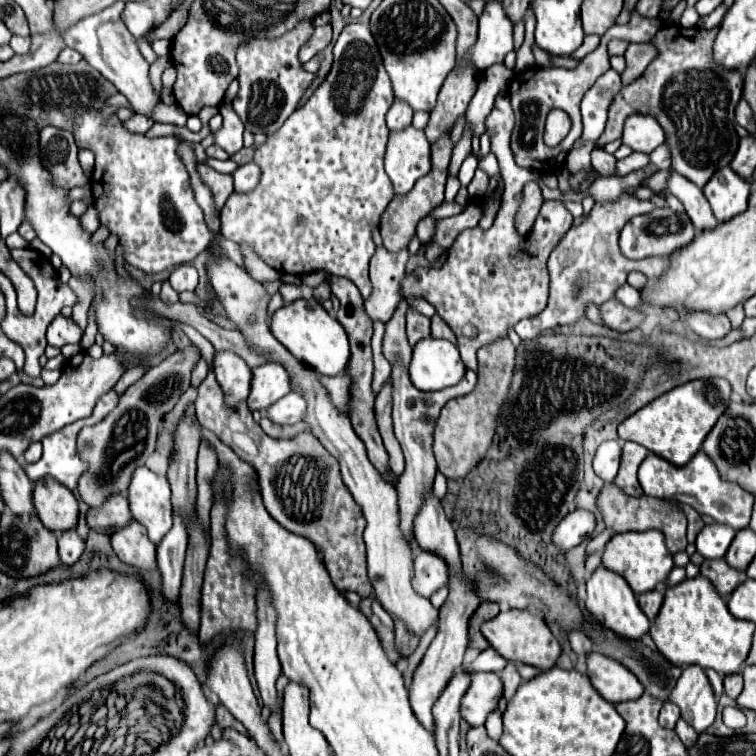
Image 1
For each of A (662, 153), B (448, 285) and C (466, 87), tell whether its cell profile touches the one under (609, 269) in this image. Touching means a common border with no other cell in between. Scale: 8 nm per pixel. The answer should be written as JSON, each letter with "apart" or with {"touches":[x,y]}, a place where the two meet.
{"A":"apart","B":{"touches":[550,280]},"C":"apart"}

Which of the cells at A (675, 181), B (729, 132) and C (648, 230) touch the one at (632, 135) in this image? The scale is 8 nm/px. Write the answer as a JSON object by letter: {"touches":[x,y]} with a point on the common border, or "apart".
{"A":"apart","B":{"touches":[650,116]},"C":"apart"}

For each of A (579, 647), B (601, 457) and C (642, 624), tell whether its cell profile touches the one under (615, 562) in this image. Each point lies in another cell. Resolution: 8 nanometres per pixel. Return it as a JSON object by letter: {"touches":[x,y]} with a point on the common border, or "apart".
{"A":"apart","B":"apart","C":{"touches":[622,576]}}

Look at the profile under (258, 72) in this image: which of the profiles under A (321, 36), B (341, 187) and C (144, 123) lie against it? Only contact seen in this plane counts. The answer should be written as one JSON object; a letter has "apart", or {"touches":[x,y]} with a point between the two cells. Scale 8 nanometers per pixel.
{"A":{"touches":[303,44]},"B":{"touches":[283,123]},"C":"apart"}

